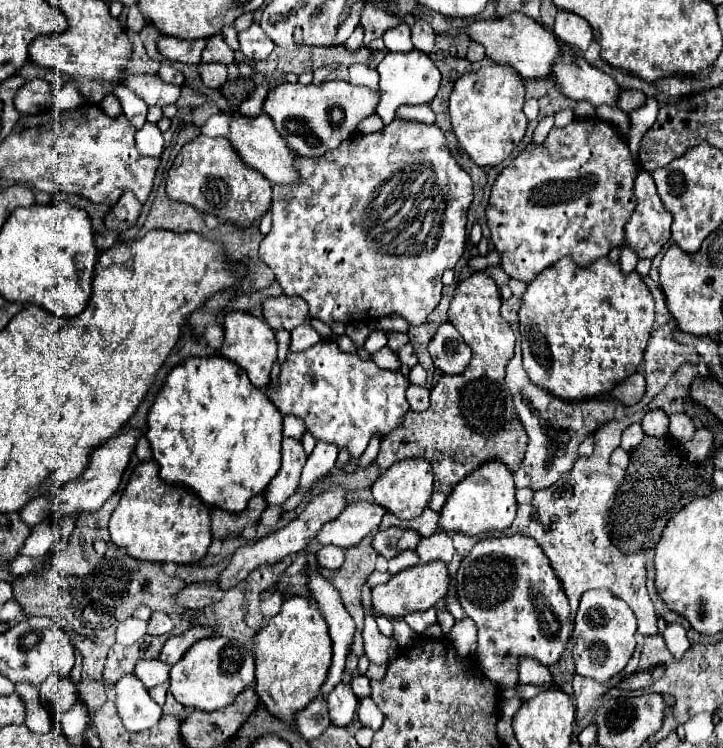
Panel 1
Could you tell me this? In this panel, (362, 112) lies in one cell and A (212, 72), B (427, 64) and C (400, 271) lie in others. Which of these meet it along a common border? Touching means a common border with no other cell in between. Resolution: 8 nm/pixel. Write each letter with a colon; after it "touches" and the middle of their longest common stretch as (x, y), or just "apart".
A: apart
B: touches (378, 100)
C: touches (329, 151)

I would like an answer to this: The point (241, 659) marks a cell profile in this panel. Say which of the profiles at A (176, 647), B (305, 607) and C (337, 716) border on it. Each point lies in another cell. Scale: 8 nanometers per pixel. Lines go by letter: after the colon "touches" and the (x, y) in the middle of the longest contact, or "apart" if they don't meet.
A: touches (192, 645)
B: touches (255, 666)
C: apart

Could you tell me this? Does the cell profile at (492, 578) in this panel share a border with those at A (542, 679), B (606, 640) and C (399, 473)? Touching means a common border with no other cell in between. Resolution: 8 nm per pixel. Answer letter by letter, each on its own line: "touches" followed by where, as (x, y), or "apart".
A: touches (536, 661)
B: touches (570, 635)
C: apart

